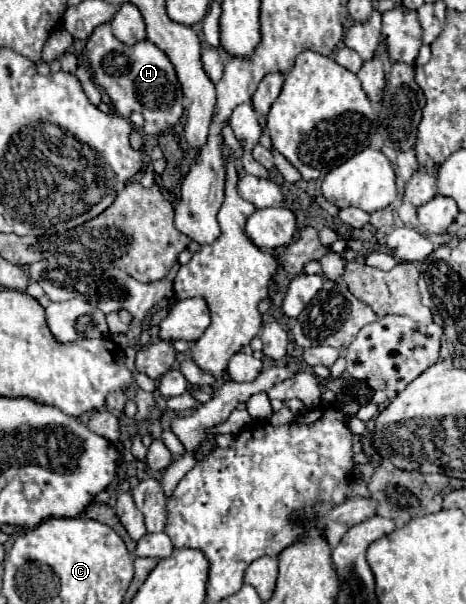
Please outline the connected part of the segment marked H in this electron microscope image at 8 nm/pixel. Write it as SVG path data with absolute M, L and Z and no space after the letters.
M103 23L95 27L87 39L85 55L93 73L93 81L107 93L113 109L123 117L129 117L133 111L141 113L145 119L143 131L147 135L163 133L181 121L187 99L181 91L173 63L157 45L145 39L129 47L113 37L109 23Z

